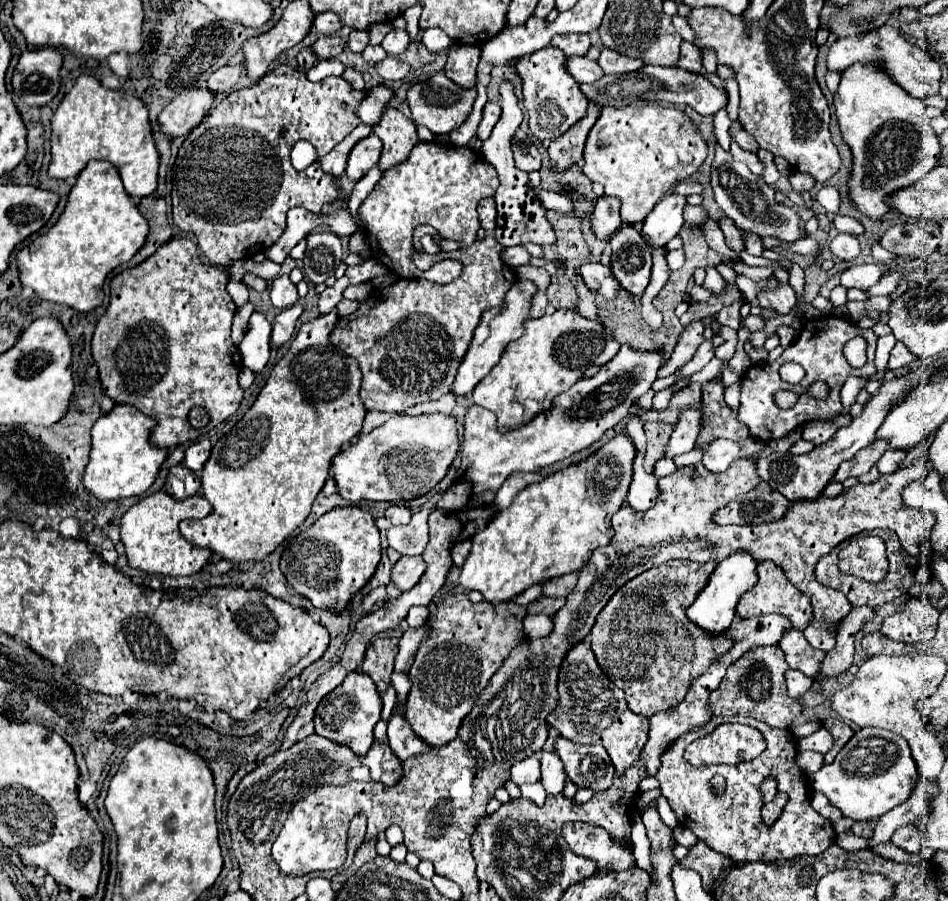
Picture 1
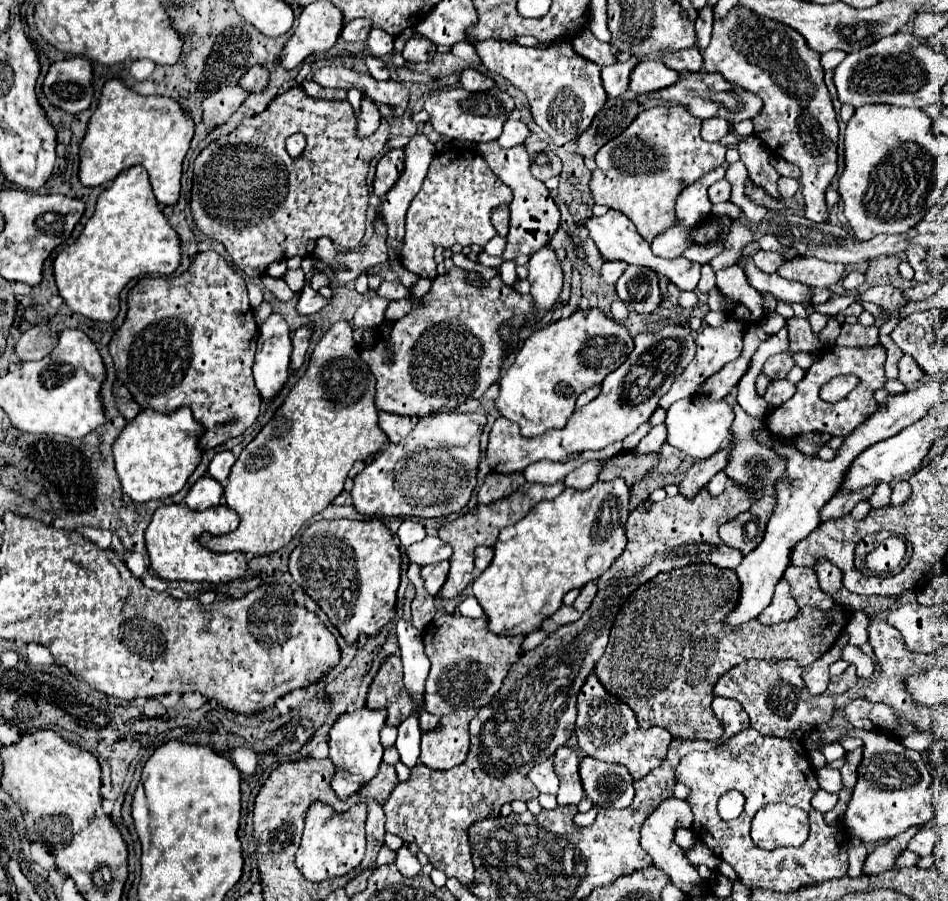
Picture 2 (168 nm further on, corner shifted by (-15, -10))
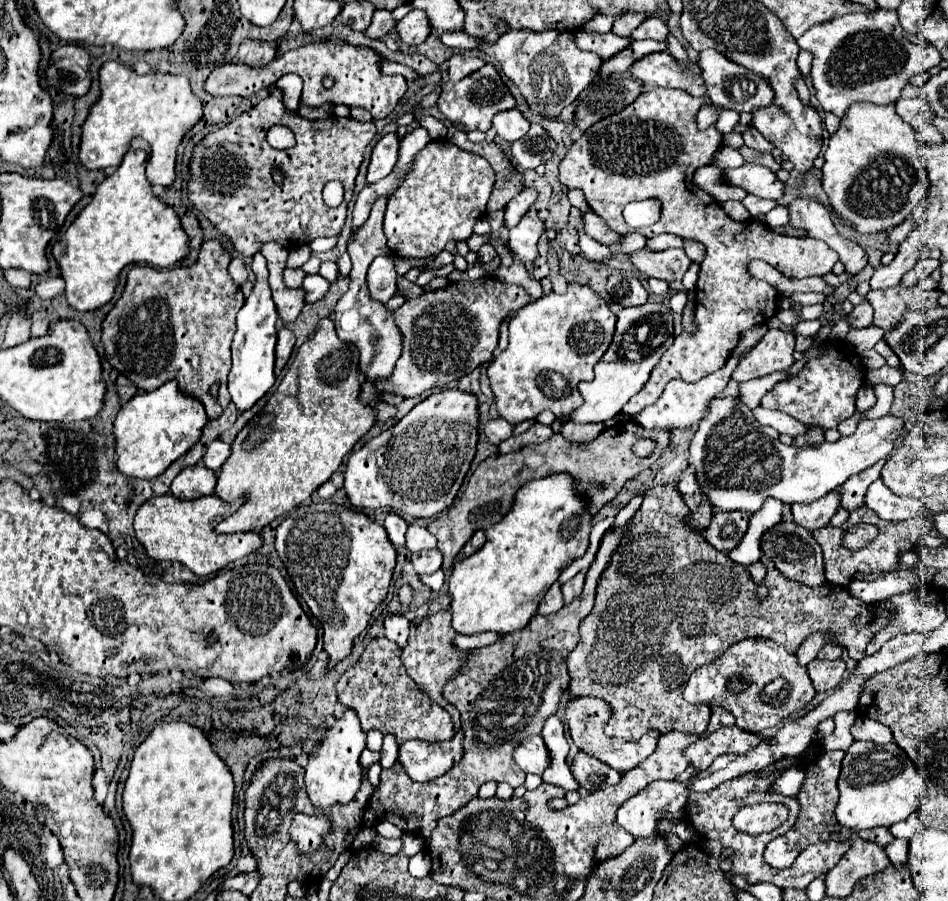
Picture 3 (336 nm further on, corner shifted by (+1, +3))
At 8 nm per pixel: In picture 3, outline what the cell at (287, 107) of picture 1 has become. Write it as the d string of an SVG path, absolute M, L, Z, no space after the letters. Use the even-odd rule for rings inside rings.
M274 86L272 92L262 102L242 112L236 120L228 122L226 126L210 132L194 146L192 160L190 160L188 200L222 234L228 236L230 246L244 258L250 258L266 242L276 242L282 248L292 250L302 244L308 244L310 240L318 236L338 236L346 222L346 206L352 198L354 180L356 180L356 174L358 174L358 168L364 156L364 148L370 144L374 134L376 134L374 122L358 122L352 116L348 118L330 116L322 120L302 118L298 112L290 112L284 106L284 94L280 88ZM274 124L288 126L296 134L294 148L276 150L266 142L266 132ZM274 168L278 168L284 176L280 186L272 180ZM330 180L338 180L344 186L344 202L338 208L330 208L322 200L322 188Z

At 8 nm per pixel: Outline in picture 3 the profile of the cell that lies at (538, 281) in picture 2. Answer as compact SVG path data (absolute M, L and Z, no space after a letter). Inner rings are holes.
M530 208L522 220L518 222L518 226L514 226L508 232L508 246L512 250L512 254L526 266L532 268L534 260L538 258L538 240L544 232L544 224L538 218L536 208Z

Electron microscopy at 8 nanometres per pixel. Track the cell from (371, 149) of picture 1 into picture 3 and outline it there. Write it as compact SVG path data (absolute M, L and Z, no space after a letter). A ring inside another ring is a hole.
M386 134L376 142L370 164L368 164L368 174L366 174L366 180L370 184L382 180L384 176L388 176L392 172L392 168L396 166L396 160L398 160L398 148L400 148L400 144L398 144L396 134Z

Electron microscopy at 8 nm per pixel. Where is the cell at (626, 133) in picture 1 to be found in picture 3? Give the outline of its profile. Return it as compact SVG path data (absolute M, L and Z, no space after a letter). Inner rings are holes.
M668 88L646 90L622 112L588 128L560 162L560 182L570 190L582 190L588 206L622 236L636 230L646 238L670 232L682 238L694 238L708 248L696 284L696 332L682 332L672 348L664 352L646 386L622 408L630 416L654 404L672 378L696 382L722 368L738 336L754 324L768 322L778 312L778 292L748 274L746 264L750 260L760 258L790 278L820 276L830 272L838 262L838 254L826 242L810 236L780 236L754 218L734 222L720 206L712 206L714 198L692 186L694 170L710 164L712 154L720 148L720 132L714 126L706 130L698 130L696 126L696 114L702 104L704 100L688 96L688 92ZM646 198L658 198L662 202L660 220L648 228L628 226L622 218L624 206L632 200Z

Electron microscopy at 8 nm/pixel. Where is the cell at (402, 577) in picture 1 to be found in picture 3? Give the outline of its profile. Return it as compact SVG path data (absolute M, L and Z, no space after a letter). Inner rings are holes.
M438 548L434 550L424 550L424 552L414 552L412 554L412 564L416 574L434 574L442 566L442 554Z

